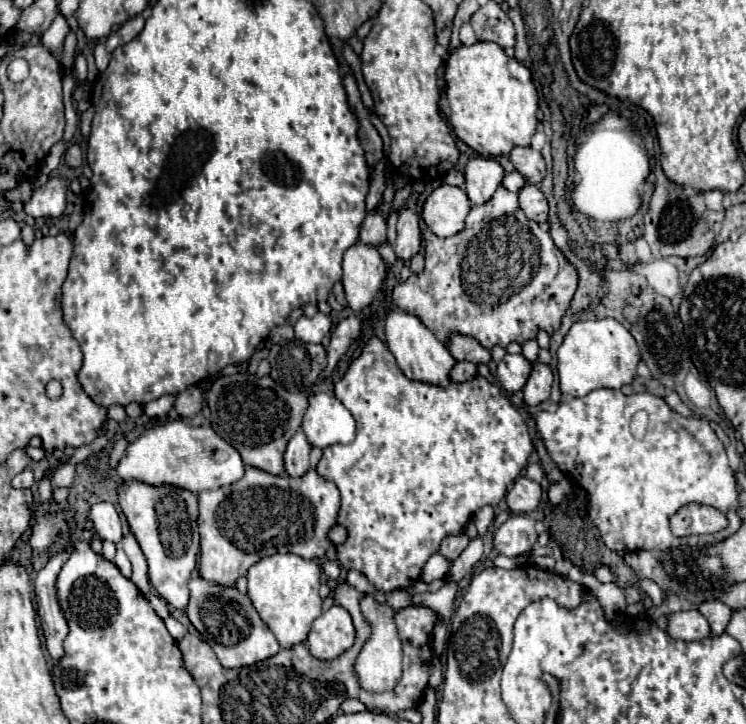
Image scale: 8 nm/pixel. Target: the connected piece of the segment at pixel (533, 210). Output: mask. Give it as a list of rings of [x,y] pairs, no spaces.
[[[524,186],[520,190],[518,198],[520,198],[520,208],[524,210],[524,214],[530,220],[534,220],[538,224],[548,222],[548,200],[536,186]]]

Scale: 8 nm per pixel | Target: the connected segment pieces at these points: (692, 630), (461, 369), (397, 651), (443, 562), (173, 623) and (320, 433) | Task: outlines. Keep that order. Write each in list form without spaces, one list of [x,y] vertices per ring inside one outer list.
[[[692,608],[692,610],[670,614],[666,632],[672,638],[692,640],[692,638],[706,638],[710,634],[710,626],[708,626],[708,620],[696,608]]]
[[[458,362],[458,366],[450,372],[450,378],[454,382],[470,382],[470,380],[476,378],[476,374],[478,374],[476,364],[472,364],[472,362]]]
[[[368,594],[362,600],[362,610],[366,614],[366,620],[374,626],[374,630],[372,630],[372,636],[368,638],[366,646],[362,648],[358,662],[356,662],[356,674],[358,674],[360,686],[364,690],[370,690],[370,692],[390,690],[396,686],[396,682],[400,680],[400,674],[402,674],[402,648],[400,648],[398,630],[392,622],[394,610],[386,608],[386,606],[378,606]]]
[[[440,552],[432,554],[430,560],[426,562],[422,574],[420,574],[420,580],[426,582],[426,584],[430,584],[434,580],[446,580],[448,578],[448,570],[450,570],[450,564],[452,562],[448,558],[444,558]]]
[[[174,616],[166,618],[166,628],[168,628],[168,632],[170,632],[176,640],[182,640],[184,634],[186,634],[186,628],[184,628],[184,626],[174,618]]]
[[[316,392],[310,396],[302,430],[310,446],[324,450],[332,444],[350,444],[354,440],[354,418],[332,394]]]

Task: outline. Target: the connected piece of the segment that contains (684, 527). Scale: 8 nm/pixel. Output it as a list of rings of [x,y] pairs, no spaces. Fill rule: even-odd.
[[[686,504],[682,506],[672,518],[670,528],[674,536],[690,536],[690,534],[708,534],[708,532],[720,532],[728,526],[728,518],[704,504]]]

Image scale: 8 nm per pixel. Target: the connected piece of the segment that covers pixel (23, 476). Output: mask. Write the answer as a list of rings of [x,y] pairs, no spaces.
[[[26,468],[24,472],[20,472],[12,478],[12,486],[18,486],[18,488],[30,488],[32,484],[34,484],[34,474],[30,468]]]

